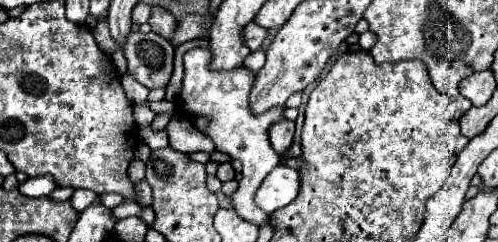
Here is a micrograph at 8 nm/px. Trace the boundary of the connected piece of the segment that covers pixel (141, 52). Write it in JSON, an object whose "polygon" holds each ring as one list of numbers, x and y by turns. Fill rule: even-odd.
{"polygon":[[131,33,127,39,127,65,129,73,147,89,167,87,173,75,175,47,169,39,155,33]]}

